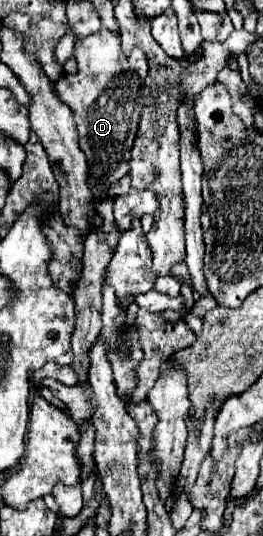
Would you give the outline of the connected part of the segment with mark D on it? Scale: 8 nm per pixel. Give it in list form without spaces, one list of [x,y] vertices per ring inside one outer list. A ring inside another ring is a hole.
[[[100,29],[98,33],[80,39],[74,55],[78,61],[78,73],[68,77],[62,75],[52,85],[60,101],[66,103],[74,113],[80,147],[88,161],[88,185],[92,189],[94,203],[94,217],[90,217],[90,225],[100,227],[102,215],[96,211],[96,203],[110,197],[110,185],[130,171],[130,149],[136,137],[138,117],[144,109],[140,91],[148,73],[148,63],[140,49],[134,49],[132,55],[126,57],[120,47],[120,35],[110,33],[108,29]]]

